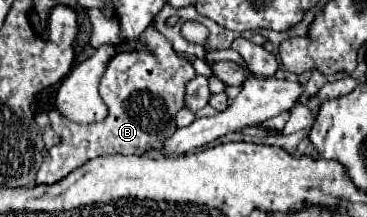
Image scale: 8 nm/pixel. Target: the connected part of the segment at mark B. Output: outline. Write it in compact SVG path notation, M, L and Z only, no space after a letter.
M149 27L141 41L147 43L147 51L127 51L117 53L101 81L99 95L107 105L107 117L97 123L79 125L71 123L57 109L49 113L53 131L61 137L61 145L55 145L47 151L45 161L37 173L35 185L53 185L65 179L71 171L83 167L93 157L109 157L109 155L141 155L147 149L157 149L165 137L175 133L175 113L183 107L185 85L195 77L195 69L191 61L177 55L171 49L171 43Z

